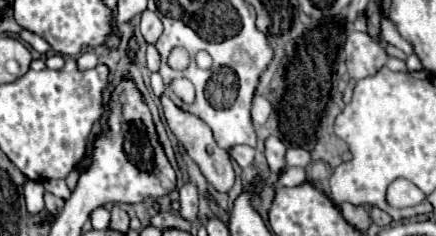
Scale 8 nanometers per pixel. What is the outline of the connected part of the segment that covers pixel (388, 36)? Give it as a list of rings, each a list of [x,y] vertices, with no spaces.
[[[387,18],[381,20],[381,36],[383,36],[383,40],[385,40],[387,44],[393,44],[393,46],[401,48],[405,54],[413,54],[413,46],[399,36],[397,28],[395,28]]]

